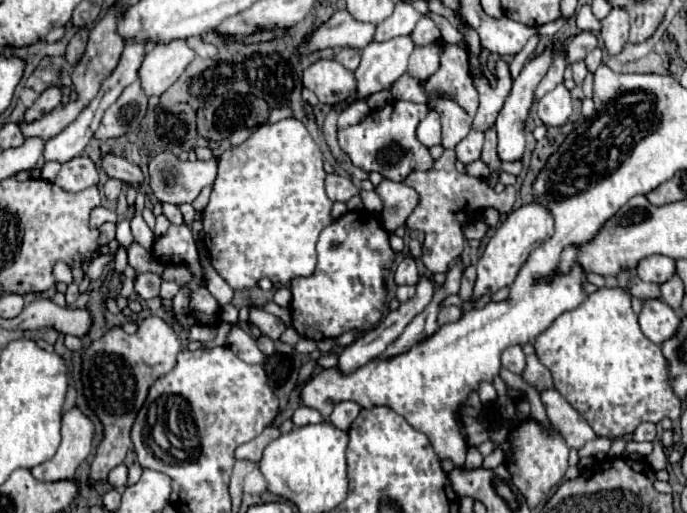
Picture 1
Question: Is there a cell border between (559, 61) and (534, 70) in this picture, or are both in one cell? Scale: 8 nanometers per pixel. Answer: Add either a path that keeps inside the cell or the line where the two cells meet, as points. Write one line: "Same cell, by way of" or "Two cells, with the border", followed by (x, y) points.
Two cells, with the border (535, 101), (535, 89), (537, 89), (541, 79), (550, 69), (553, 57), (564, 46)

